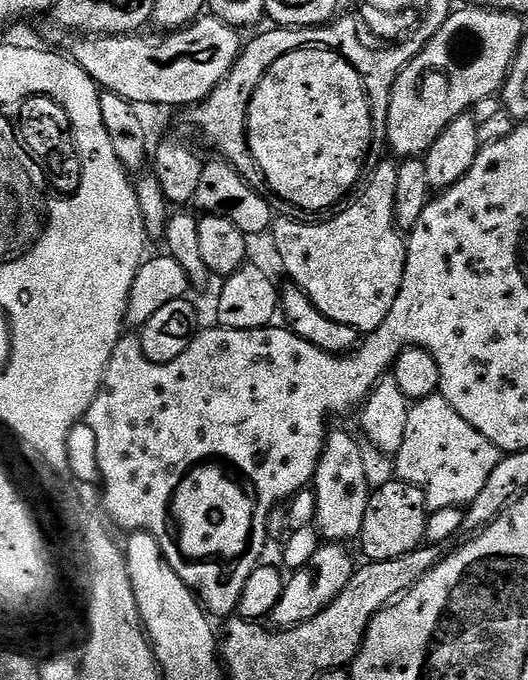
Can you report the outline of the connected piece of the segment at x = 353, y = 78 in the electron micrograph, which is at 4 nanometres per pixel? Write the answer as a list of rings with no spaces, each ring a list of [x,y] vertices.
[[[309,46],[290,51],[283,55],[282,58],[278,58],[273,66],[270,66],[270,70],[263,76],[262,82],[255,88],[255,92],[251,96],[250,106],[247,110],[246,138],[250,146],[251,156],[258,162],[258,166],[263,172],[264,180],[268,184],[268,189],[273,195],[275,193],[280,199],[302,210],[314,212],[334,205],[357,182],[370,150],[372,131],[374,131],[372,102],[366,96],[365,87],[367,87],[366,82],[355,65],[349,63],[339,51],[326,49],[322,46]]]

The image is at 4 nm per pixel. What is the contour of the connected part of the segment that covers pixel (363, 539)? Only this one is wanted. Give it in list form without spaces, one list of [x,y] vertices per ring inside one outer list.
[[[391,480],[377,492],[375,489],[368,498],[366,518],[362,521],[358,545],[360,544],[361,550],[368,555],[365,557],[369,561],[402,558],[402,554],[410,554],[425,543],[424,531],[430,511],[424,500],[423,490],[404,480]]]

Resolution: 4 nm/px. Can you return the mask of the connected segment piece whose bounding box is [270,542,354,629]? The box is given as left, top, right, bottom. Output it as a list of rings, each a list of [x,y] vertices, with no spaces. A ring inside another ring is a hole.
[[[340,542],[321,543],[314,558],[310,558],[310,562],[306,562],[306,566],[295,569],[287,577],[281,597],[278,598],[277,605],[274,606],[270,615],[271,623],[277,629],[293,628],[296,624],[314,618],[314,614],[318,614],[323,608],[330,606],[330,602],[334,602],[334,598],[338,598],[338,594],[342,594],[346,582],[350,582],[354,571],[352,556],[344,548],[347,547]]]

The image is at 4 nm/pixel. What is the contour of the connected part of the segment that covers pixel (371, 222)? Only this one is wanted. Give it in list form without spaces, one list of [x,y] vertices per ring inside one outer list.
[[[395,163],[378,165],[368,189],[333,220],[299,224],[296,220],[277,219],[270,229],[276,252],[292,279],[289,281],[301,288],[326,318],[355,328],[360,334],[386,322],[406,270],[406,240],[394,218],[396,169]]]

